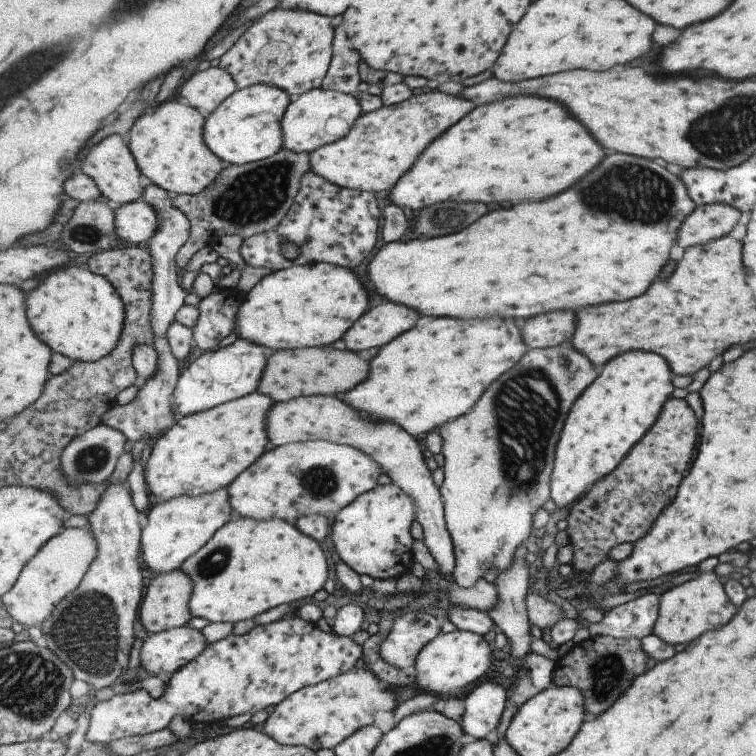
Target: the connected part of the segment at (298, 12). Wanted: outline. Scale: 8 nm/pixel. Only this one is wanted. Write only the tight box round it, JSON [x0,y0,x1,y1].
[219,8,336,101]

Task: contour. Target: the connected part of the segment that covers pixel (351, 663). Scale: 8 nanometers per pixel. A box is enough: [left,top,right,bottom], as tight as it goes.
[86,615,364,744]

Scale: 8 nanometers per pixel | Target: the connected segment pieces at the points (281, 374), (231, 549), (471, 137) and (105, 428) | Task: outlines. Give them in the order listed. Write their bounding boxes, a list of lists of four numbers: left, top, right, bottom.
[[259,345,369,403],[183,516,329,623],[390,96,603,210],[62,422,129,486]]

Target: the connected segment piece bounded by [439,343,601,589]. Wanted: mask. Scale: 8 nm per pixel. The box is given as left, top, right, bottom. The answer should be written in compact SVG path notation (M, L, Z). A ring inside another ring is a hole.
M567 343L530 349L521 364L513 368L513 372L501 376L501 380L497 380L497 384L493 384L493 388L481 396L481 404L477 404L473 412L440 426L439 432L445 440L442 452L445 458L444 481L440 490L457 558L452 581L463 588L473 588L493 568L501 573L513 566L517 548L533 534L535 514L552 498L555 450L560 443L569 410L572 412L576 400L596 382L601 371L583 354ZM529 398L537 410L527 410L523 414L523 404L529 404Z

